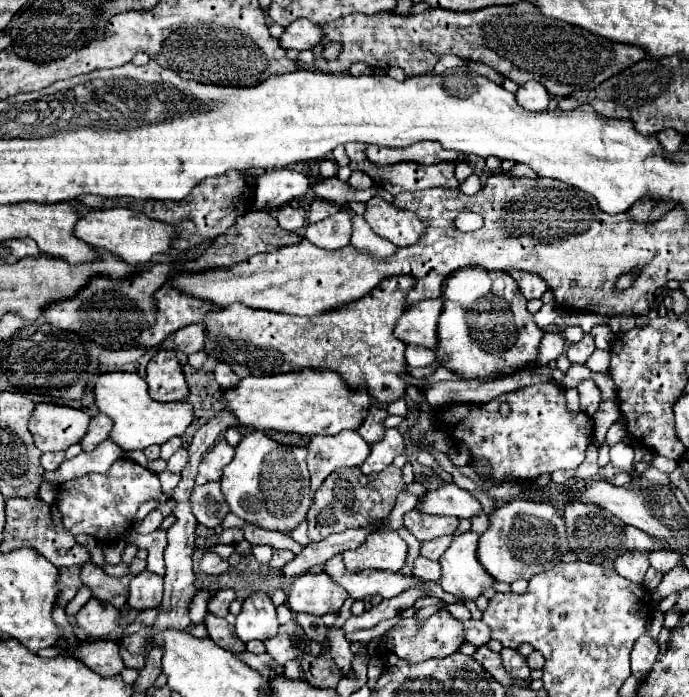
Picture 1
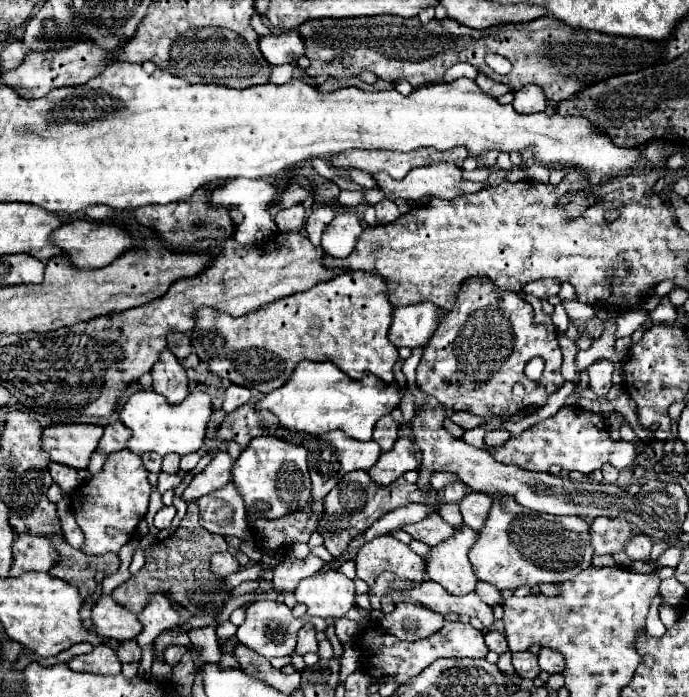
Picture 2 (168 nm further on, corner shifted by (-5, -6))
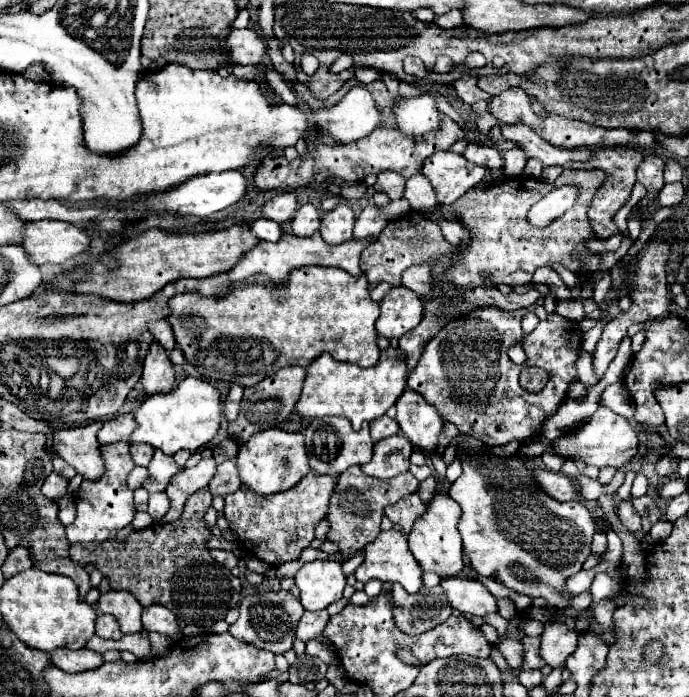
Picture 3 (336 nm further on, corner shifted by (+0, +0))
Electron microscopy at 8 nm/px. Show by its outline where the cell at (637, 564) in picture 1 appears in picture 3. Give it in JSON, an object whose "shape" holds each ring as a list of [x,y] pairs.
{"shape":[[[624,500],[624,502],[620,504],[620,508],[618,508],[618,518],[620,518],[622,526],[624,526],[628,532],[632,532],[632,534],[636,534],[636,532],[640,532],[640,530],[642,530],[640,516],[638,516],[638,514],[636,514],[636,510],[632,508],[630,500]]]}

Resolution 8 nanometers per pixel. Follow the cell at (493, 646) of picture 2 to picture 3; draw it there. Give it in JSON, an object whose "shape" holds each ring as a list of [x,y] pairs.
{"shape":[[[502,638],[500,642],[494,644],[496,650],[500,650],[500,654],[506,658],[508,666],[510,668],[520,668],[520,662],[522,662],[522,646],[520,646],[520,640],[514,640],[514,638]]]}

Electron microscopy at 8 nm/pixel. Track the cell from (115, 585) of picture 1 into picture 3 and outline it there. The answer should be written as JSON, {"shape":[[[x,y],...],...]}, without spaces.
{"shape":[[[208,488],[198,490],[196,494],[198,496],[188,498],[184,512],[182,512],[182,518],[178,518],[176,522],[156,524],[156,528],[148,526],[144,530],[132,532],[126,542],[108,540],[108,542],[100,542],[100,544],[74,544],[70,548],[70,558],[74,562],[80,562],[82,566],[86,566],[88,562],[96,564],[96,568],[104,576],[110,578],[111,589],[124,589],[131,592],[138,598],[138,602],[142,606],[150,606],[150,604],[160,602],[160,604],[172,608],[176,618],[186,622],[186,624],[212,626],[216,620],[222,620],[230,608],[238,606],[238,596],[242,592],[242,584],[228,568],[224,568],[212,560],[208,546],[206,546],[212,532],[206,528],[206,522],[204,522],[204,512],[212,504],[212,494],[208,494]]]}

